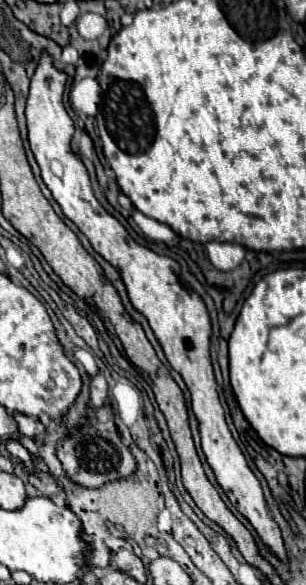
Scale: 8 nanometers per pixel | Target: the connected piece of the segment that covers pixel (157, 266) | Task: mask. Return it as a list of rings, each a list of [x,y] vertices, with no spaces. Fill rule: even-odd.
[[[41,52],[37,70],[31,78],[31,90],[27,98],[27,110],[25,110],[27,126],[29,126],[29,144],[41,168],[41,178],[51,190],[57,204],[61,206],[63,214],[87,236],[93,250],[119,270],[127,286],[131,304],[149,320],[149,326],[155,332],[157,340],[161,342],[169,364],[183,376],[191,392],[193,412],[199,420],[201,448],[207,456],[209,466],[217,476],[219,486],[225,490],[231,504],[253,524],[253,528],[259,532],[261,540],[271,548],[271,552],[275,552],[281,560],[285,560],[281,530],[275,524],[275,520],[269,516],[261,484],[257,476],[251,472],[241,448],[237,446],[225,422],[225,410],[219,402],[217,382],[215,382],[211,354],[209,354],[211,318],[209,318],[207,306],[195,290],[189,290],[187,286],[181,284],[177,276],[179,264],[173,258],[155,254],[149,248],[139,246],[129,236],[125,226],[115,216],[111,216],[95,198],[87,168],[83,166],[81,158],[71,150],[71,138],[75,128],[73,128],[73,120],[69,118],[63,106],[63,90],[65,90],[67,78],[69,76],[65,72],[53,66],[53,58],[49,56],[49,52]]]

